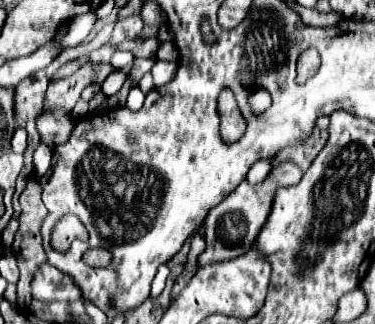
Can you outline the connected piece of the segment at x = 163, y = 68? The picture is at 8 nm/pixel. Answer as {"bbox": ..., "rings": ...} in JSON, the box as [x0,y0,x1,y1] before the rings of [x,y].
{"bbox":[151,61,177,87],"rings":[[[157,61],[151,75],[153,75],[153,85],[163,87],[165,83],[169,83],[169,79],[173,79],[173,71],[177,71],[177,65],[167,63],[167,61]]]}

